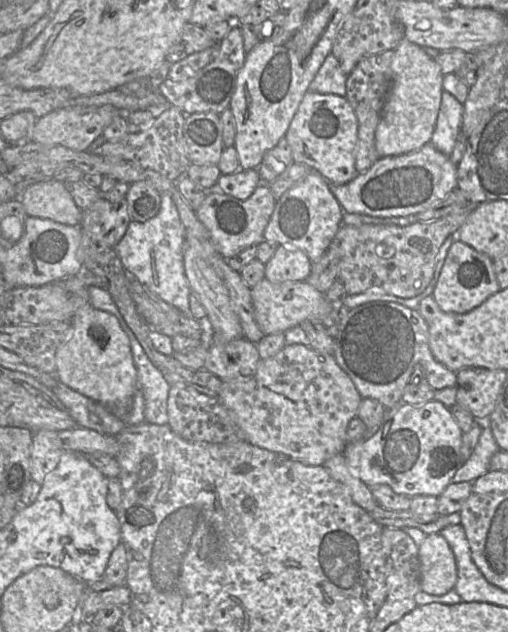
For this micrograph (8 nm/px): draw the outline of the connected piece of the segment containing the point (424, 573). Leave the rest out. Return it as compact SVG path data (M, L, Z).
M440 533L427 534L418 548L422 591L443 595L454 589L456 560L445 538Z

